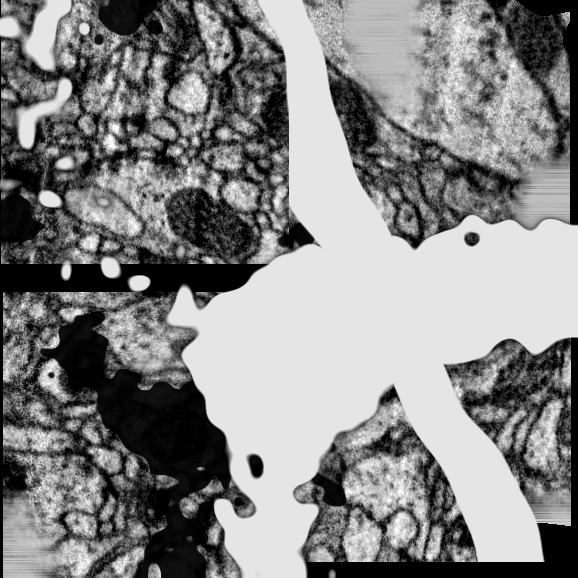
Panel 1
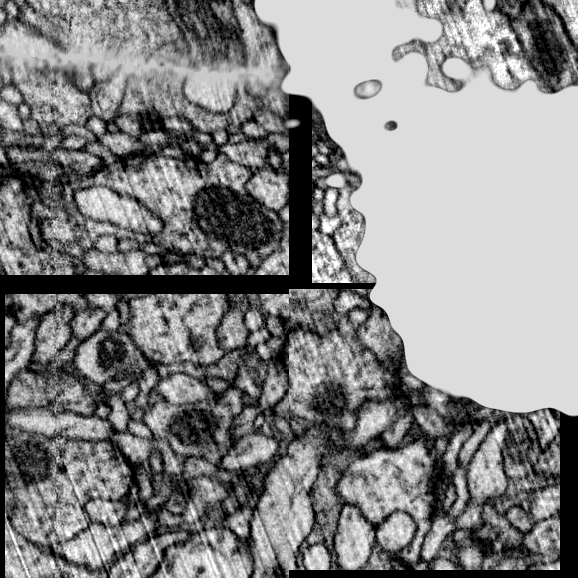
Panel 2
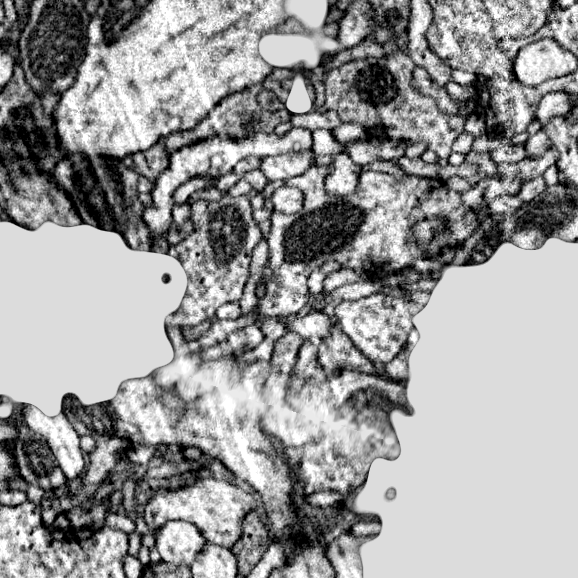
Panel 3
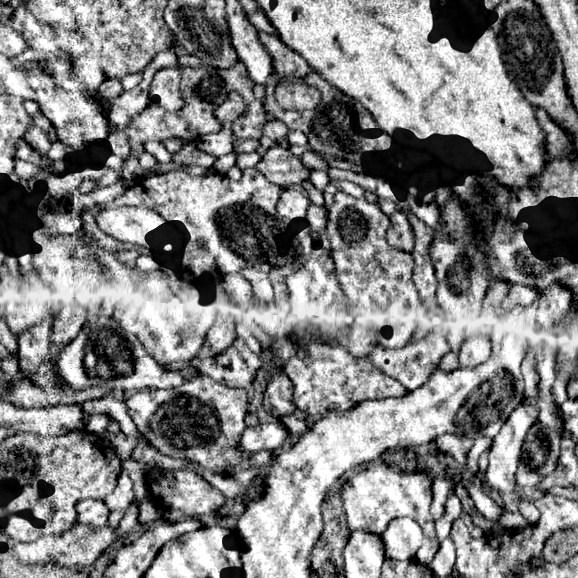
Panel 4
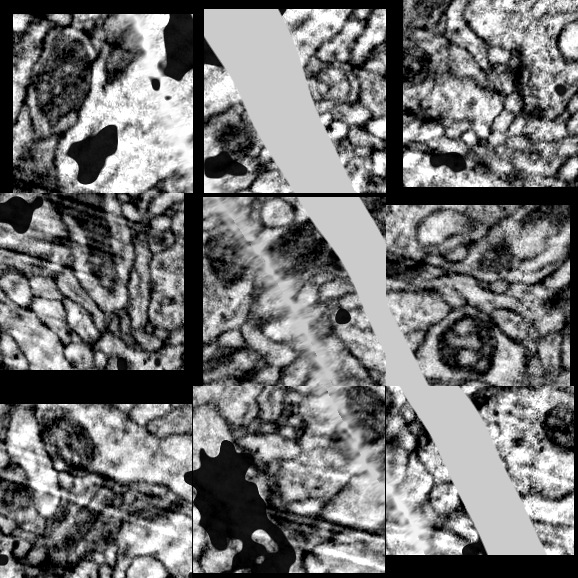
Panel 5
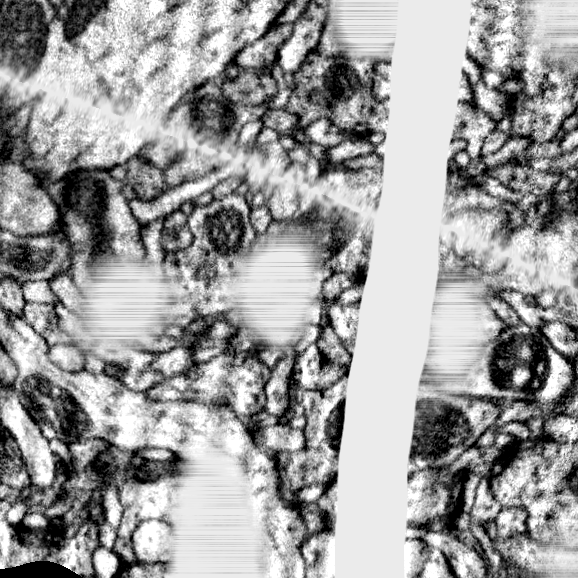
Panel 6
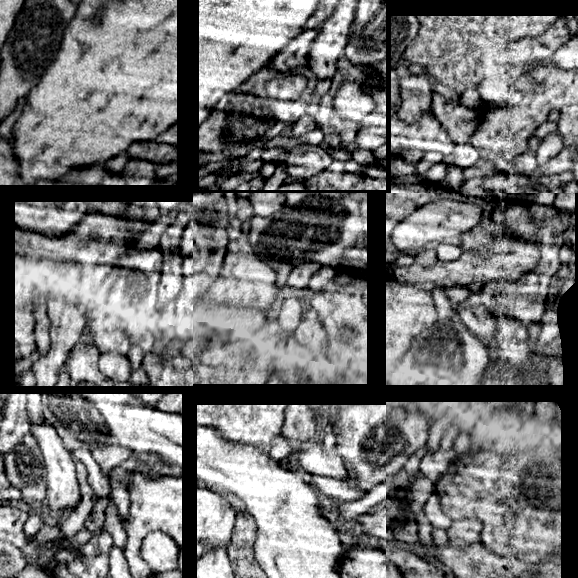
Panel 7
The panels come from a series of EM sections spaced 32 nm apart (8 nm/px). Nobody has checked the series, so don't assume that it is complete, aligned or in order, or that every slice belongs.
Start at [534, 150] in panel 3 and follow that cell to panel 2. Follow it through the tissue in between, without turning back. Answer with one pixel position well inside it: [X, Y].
[5, 114]

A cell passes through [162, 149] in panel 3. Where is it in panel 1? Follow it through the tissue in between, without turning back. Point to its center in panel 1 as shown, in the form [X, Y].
[431, 176]

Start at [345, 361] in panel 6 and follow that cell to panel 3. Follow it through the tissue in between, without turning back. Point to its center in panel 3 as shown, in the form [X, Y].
[339, 352]

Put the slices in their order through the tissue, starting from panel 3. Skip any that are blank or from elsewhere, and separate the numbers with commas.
3, 5, 6, 4, 7, 1, 2

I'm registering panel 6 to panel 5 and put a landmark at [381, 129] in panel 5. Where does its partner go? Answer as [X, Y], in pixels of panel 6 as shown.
[316, 132]

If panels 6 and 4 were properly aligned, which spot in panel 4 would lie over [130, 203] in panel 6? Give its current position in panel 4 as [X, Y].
[439, 202]

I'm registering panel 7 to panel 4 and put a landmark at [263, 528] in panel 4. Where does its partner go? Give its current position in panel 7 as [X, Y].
[316, 551]

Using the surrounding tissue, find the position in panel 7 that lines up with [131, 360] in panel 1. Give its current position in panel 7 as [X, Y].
[404, 345]

